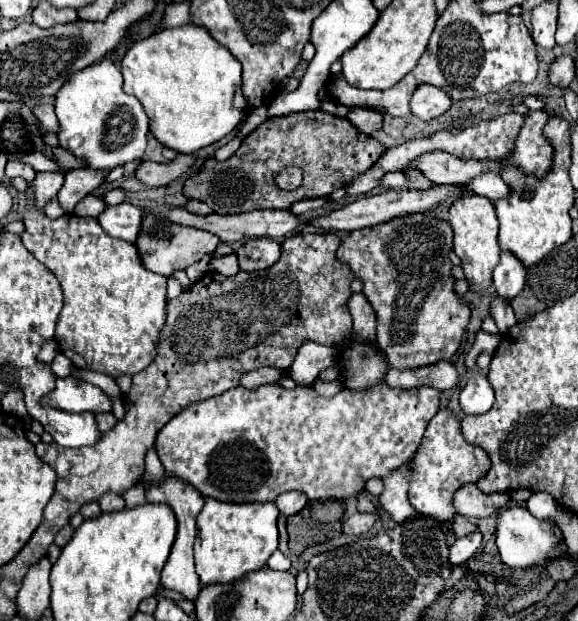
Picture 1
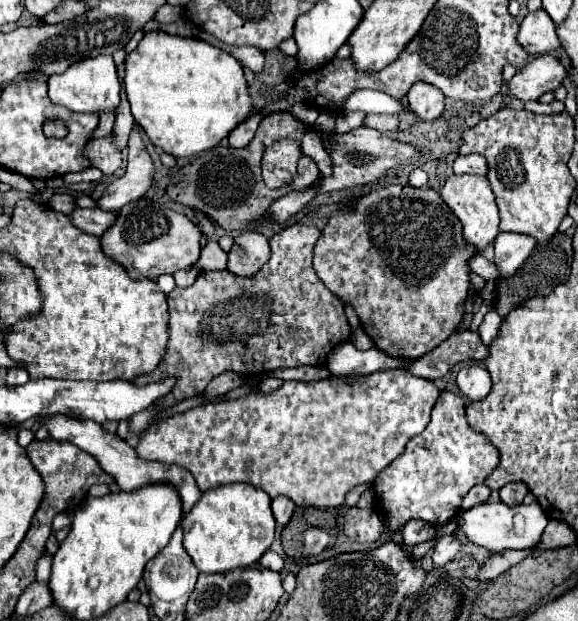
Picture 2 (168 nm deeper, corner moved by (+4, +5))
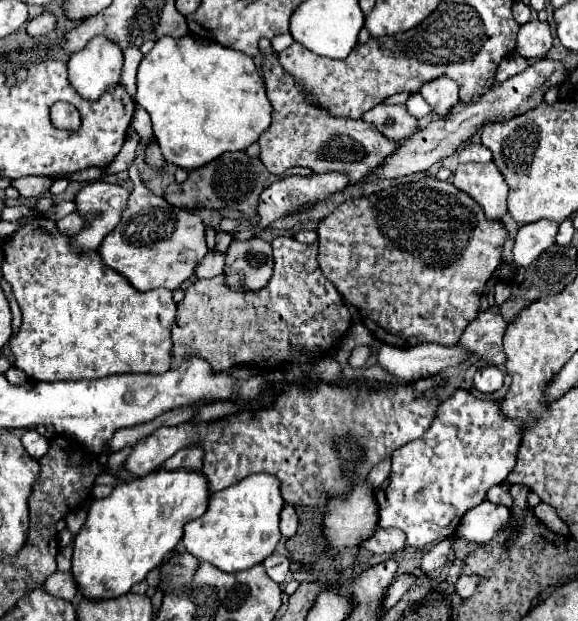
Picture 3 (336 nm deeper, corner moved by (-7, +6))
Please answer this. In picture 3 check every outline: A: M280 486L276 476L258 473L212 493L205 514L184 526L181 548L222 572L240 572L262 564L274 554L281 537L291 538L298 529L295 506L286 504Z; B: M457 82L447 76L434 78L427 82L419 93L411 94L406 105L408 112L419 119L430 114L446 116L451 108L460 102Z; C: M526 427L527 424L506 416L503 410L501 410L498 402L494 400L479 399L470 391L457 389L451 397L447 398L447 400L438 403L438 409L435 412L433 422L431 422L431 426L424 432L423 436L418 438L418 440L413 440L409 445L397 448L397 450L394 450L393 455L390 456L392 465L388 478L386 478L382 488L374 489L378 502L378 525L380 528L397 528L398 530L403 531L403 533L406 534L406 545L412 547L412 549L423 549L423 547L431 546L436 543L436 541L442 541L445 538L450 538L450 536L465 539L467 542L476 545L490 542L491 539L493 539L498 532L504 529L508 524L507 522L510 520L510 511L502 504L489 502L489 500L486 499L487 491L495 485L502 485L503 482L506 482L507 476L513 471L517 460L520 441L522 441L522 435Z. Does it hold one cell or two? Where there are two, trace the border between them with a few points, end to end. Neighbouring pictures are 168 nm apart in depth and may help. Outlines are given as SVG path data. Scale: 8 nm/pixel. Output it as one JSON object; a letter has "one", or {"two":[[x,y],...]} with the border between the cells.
{"A":{"two":[[285,502],[279,512],[278,530],[280,537]]},"B":{"two":[[417,93],[431,106],[432,114]]},"C":{"two":[[486,499],[483,499],[477,505],[473,505],[462,516],[455,535]]}}

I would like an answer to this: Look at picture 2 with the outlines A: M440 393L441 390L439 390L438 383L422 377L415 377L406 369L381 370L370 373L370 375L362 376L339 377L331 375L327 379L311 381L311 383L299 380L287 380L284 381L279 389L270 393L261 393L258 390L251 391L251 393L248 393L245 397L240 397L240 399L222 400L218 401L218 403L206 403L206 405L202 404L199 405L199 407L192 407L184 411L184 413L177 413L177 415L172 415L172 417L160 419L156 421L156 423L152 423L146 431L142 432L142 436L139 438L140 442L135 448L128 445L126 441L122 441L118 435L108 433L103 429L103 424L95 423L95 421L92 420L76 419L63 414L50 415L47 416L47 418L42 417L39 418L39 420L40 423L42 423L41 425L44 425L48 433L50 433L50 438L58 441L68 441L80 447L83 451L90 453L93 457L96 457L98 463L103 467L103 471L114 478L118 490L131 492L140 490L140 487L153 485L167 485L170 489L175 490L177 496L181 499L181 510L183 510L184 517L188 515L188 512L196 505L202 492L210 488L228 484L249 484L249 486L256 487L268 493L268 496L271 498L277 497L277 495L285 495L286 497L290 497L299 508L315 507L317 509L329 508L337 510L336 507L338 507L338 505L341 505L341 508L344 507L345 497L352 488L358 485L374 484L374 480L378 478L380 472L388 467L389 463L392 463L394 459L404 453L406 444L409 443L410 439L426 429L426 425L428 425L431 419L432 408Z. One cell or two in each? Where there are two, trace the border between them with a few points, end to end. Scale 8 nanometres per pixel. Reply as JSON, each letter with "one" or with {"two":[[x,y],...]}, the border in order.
{"A":{"two":[[135,447],[135,451],[142,458],[159,460],[185,468],[191,474],[201,492]]}}

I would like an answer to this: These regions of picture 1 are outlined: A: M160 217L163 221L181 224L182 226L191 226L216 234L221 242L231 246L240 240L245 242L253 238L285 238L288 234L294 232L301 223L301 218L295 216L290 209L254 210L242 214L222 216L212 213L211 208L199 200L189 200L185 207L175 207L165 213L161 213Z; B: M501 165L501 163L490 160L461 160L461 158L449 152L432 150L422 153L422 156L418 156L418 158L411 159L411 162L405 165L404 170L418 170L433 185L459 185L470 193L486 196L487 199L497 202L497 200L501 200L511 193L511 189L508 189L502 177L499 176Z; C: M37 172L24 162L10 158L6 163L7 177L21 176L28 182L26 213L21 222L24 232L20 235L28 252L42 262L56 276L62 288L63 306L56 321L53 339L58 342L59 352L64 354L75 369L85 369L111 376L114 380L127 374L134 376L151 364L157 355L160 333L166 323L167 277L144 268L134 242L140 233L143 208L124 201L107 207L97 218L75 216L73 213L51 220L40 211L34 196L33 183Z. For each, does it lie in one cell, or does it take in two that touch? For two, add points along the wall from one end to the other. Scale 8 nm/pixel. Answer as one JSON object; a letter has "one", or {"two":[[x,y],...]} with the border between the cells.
{"A":{"two":[[184,209],[200,215],[211,213]]},"B":{"two":[[498,173],[484,170],[462,186]]},"C":{"two":[[97,218],[99,226],[111,237],[118,237],[133,243]]}}

